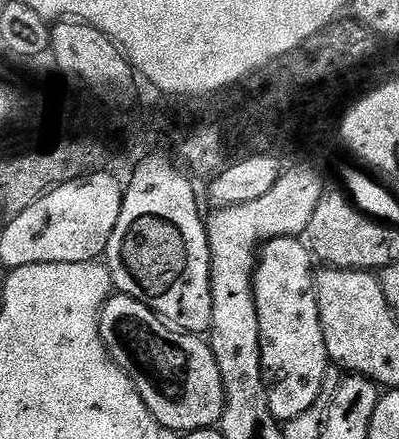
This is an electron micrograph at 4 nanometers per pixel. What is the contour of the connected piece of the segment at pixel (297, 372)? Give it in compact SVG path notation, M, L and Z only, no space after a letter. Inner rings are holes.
M295 237L270 239L269 242L262 244L257 255L255 304L257 305L259 328L261 329L263 369L269 384L271 406L276 419L280 421L301 417L309 408L318 404L324 394L323 382L329 360L325 349L325 333L321 329L319 302L315 296L316 270L317 267L313 262L308 244Z

